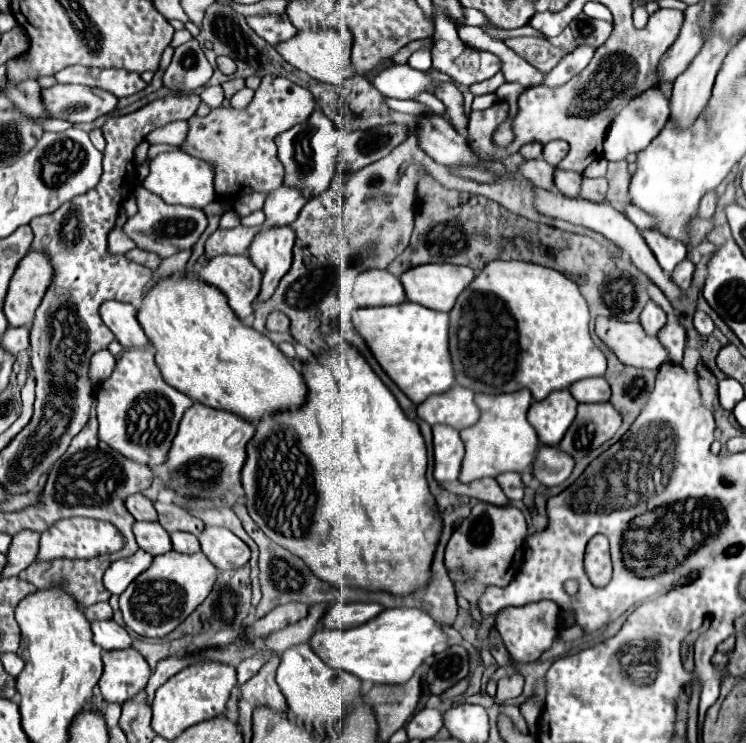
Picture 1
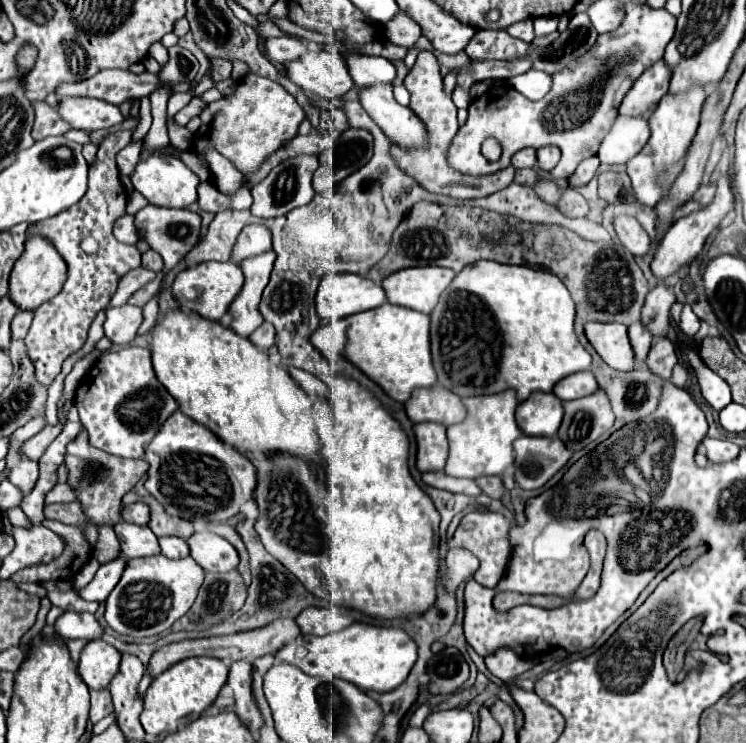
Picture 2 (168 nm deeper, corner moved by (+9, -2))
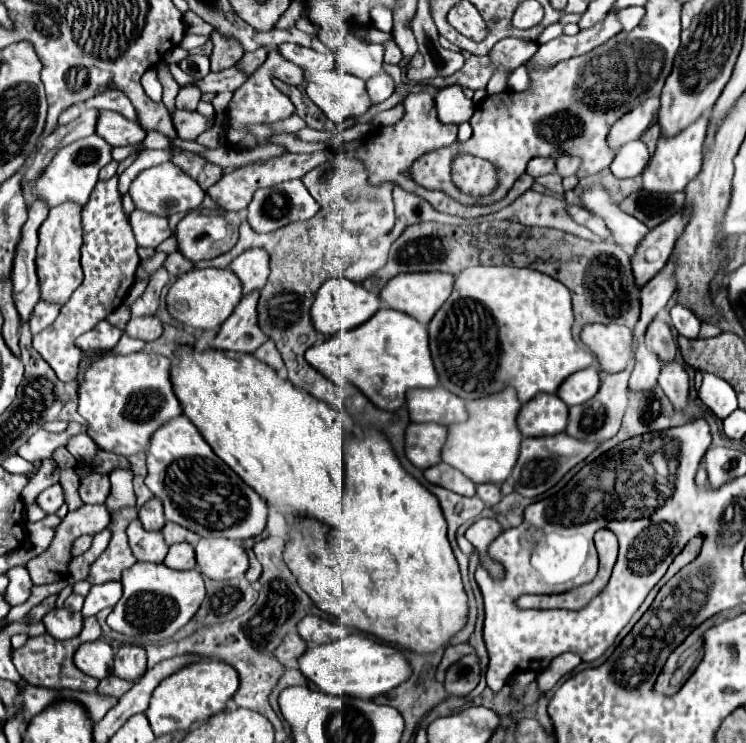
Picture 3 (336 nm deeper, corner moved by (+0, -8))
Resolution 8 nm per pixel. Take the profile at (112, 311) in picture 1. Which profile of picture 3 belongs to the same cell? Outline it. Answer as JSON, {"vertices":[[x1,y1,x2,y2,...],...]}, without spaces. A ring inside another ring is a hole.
{"vertices":[[132,317,126,323,126,331,128,337,136,337,136,339,144,339,144,341,154,341,160,337,162,333,162,323,158,317]]}

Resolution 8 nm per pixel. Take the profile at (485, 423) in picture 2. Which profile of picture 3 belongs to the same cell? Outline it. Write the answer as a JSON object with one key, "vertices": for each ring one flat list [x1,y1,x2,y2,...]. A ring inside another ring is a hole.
{"vertices":[[512,387,500,391,500,395,488,395,484,399,468,401,468,421,448,427,448,443,444,445,442,461,462,471,474,483,504,483,516,461,522,443,522,433,518,431,516,417,520,413,520,401]]}

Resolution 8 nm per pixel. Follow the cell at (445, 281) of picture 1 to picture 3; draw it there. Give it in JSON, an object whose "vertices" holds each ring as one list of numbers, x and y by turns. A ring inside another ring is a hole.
{"vertices":[[438,271,398,275,380,291,384,307,398,309,420,323,428,323,454,289,454,277]]}

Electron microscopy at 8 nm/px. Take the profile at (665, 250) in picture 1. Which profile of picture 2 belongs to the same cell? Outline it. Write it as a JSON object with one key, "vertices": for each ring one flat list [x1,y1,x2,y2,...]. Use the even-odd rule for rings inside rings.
{"vertices":[[619,215,613,219,613,227,615,227,615,233,617,233,621,245,629,253,633,253,633,255,647,255,649,253,651,239,635,217]]}

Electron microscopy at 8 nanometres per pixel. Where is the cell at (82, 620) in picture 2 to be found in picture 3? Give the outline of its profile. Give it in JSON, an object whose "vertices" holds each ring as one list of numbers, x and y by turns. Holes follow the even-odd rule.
{"vertices":[[52,609,42,621,46,631,56,639,72,639,82,631,82,615,68,609]]}

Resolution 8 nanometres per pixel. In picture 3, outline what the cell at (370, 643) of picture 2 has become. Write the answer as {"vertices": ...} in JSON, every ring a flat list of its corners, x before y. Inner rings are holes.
{"vertices":[[354,633,326,645,308,647,298,659,298,669,324,693,352,695,360,699,374,699,388,693,412,675,412,665,400,647,376,643,362,633]]}

